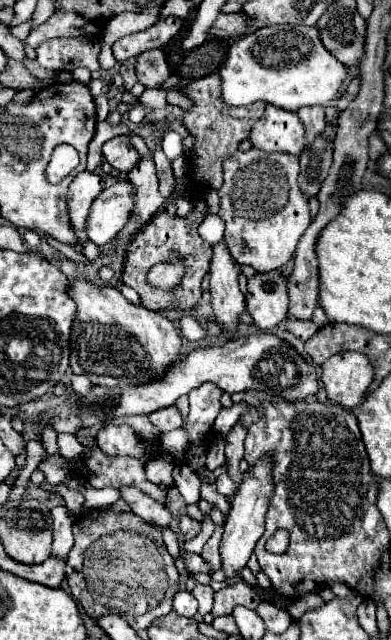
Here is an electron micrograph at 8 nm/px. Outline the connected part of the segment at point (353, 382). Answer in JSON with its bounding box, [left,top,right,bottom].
[320,351,374,409]

